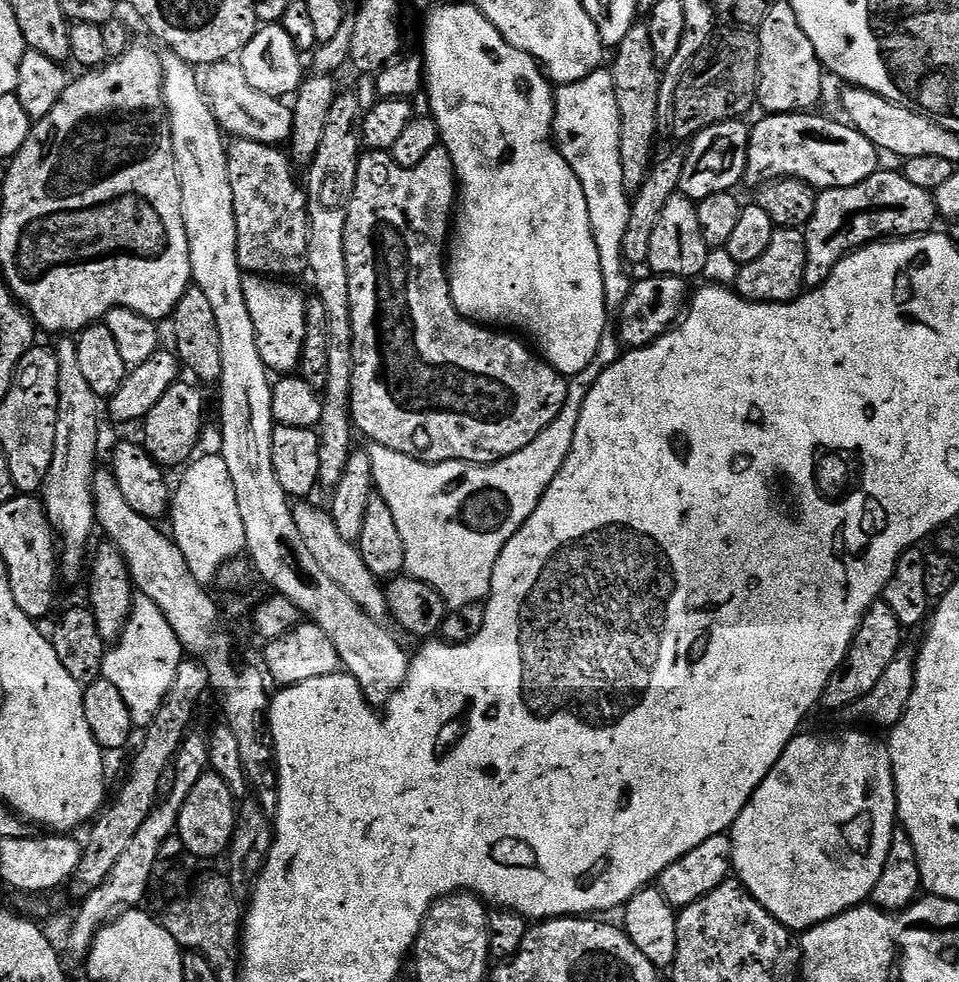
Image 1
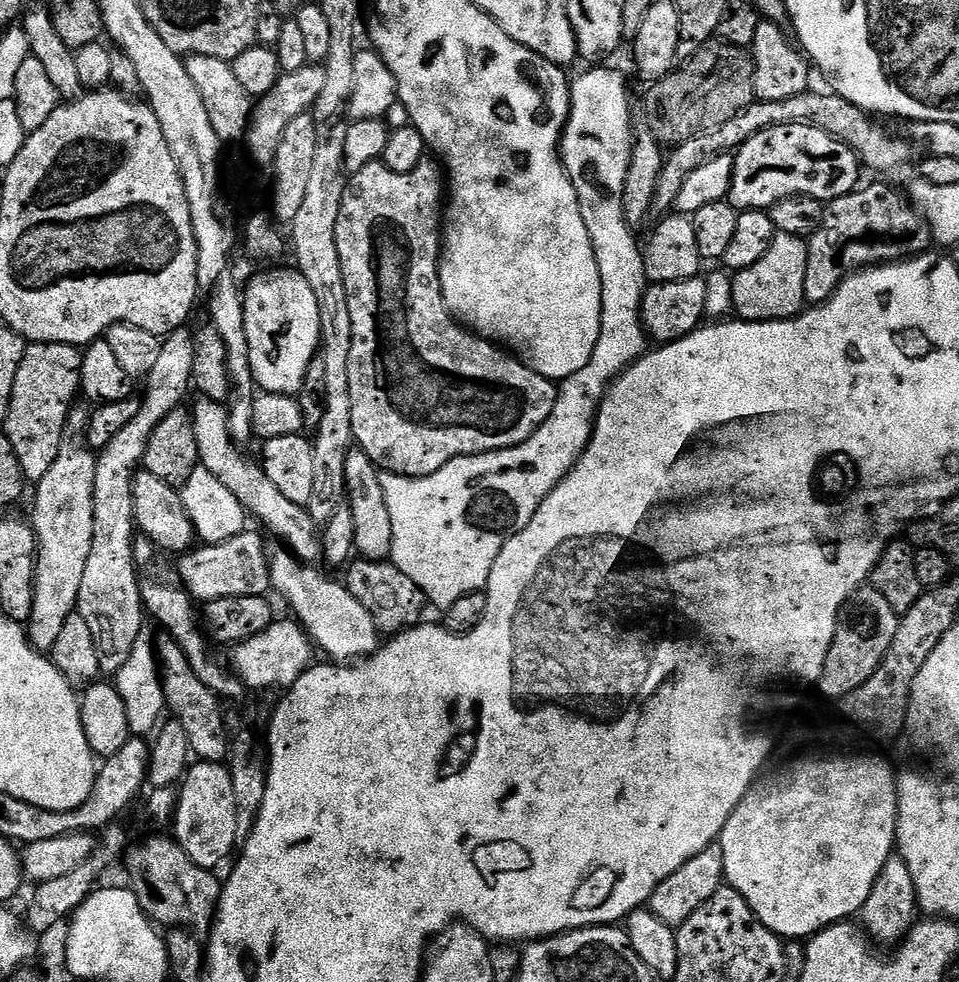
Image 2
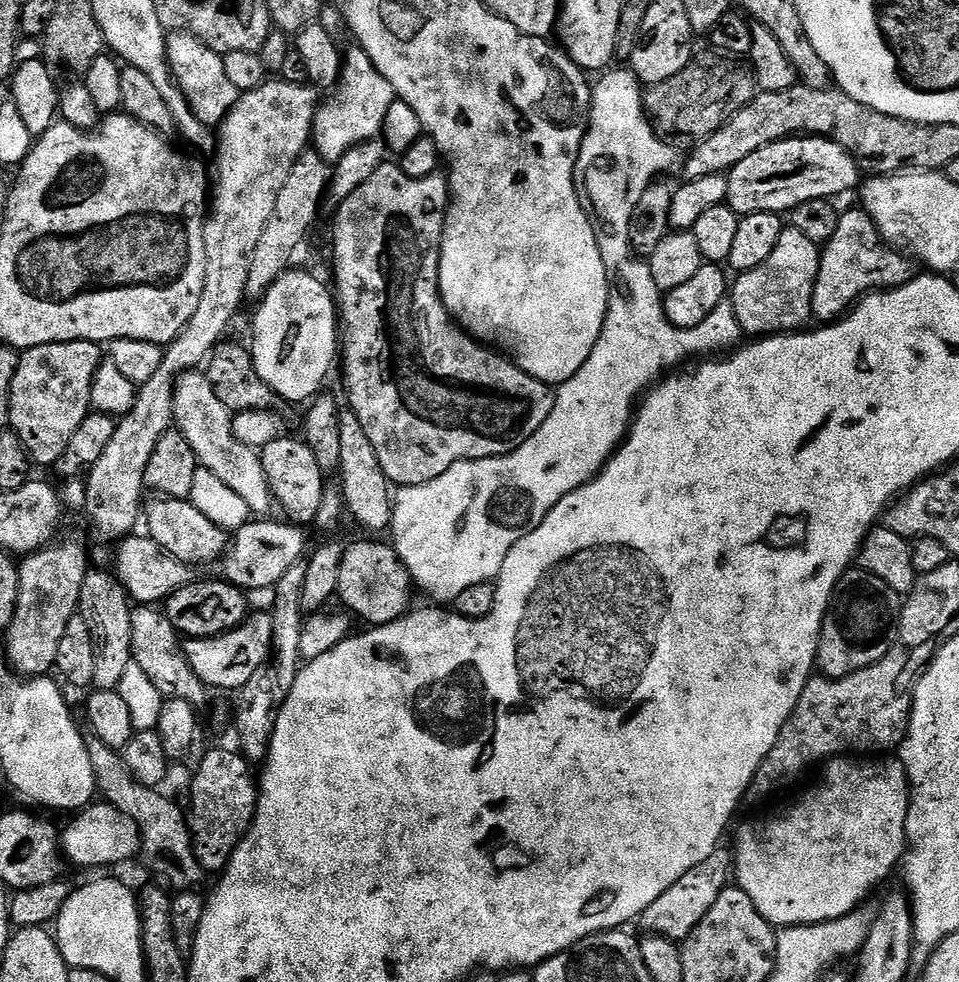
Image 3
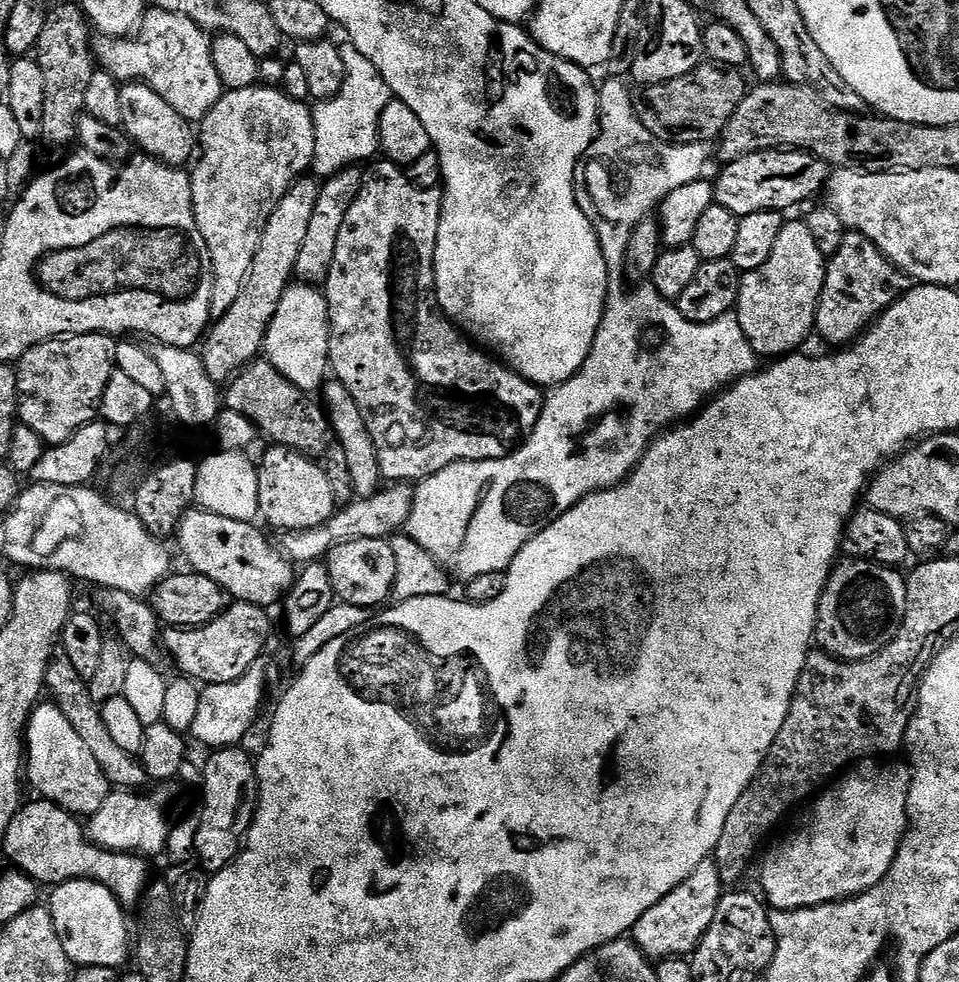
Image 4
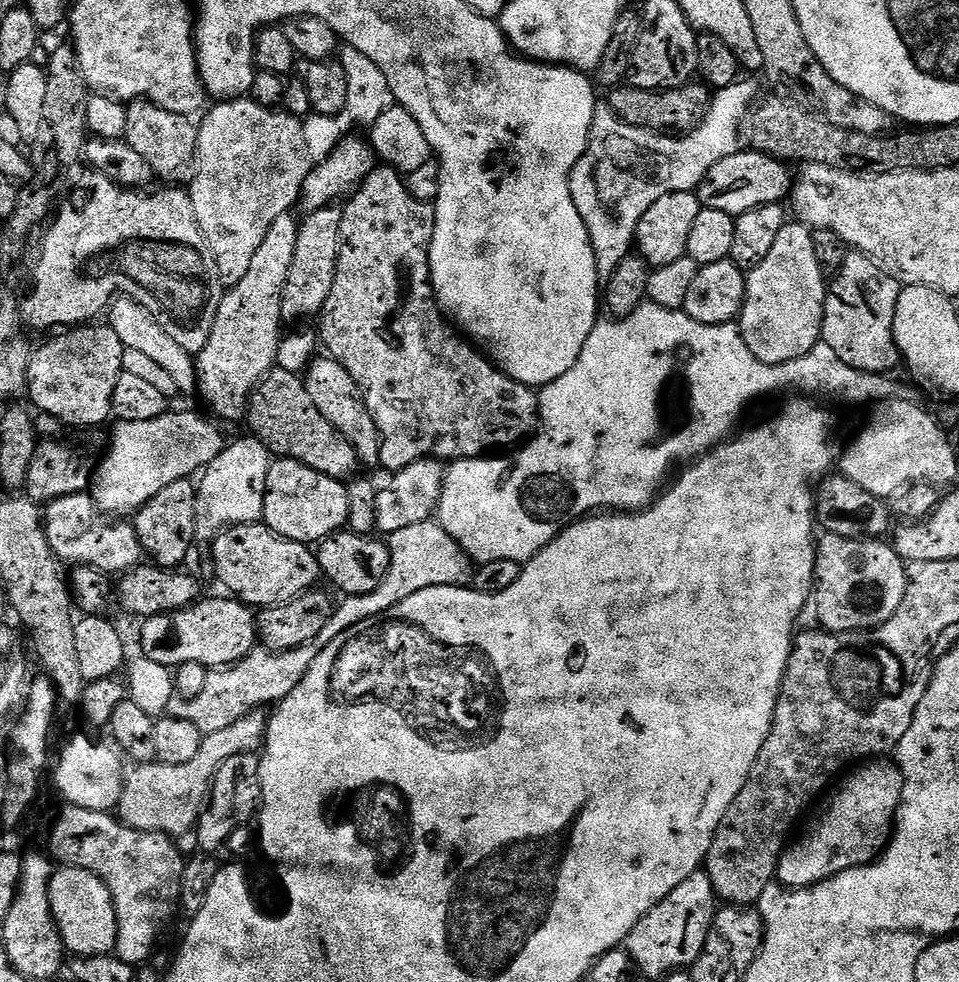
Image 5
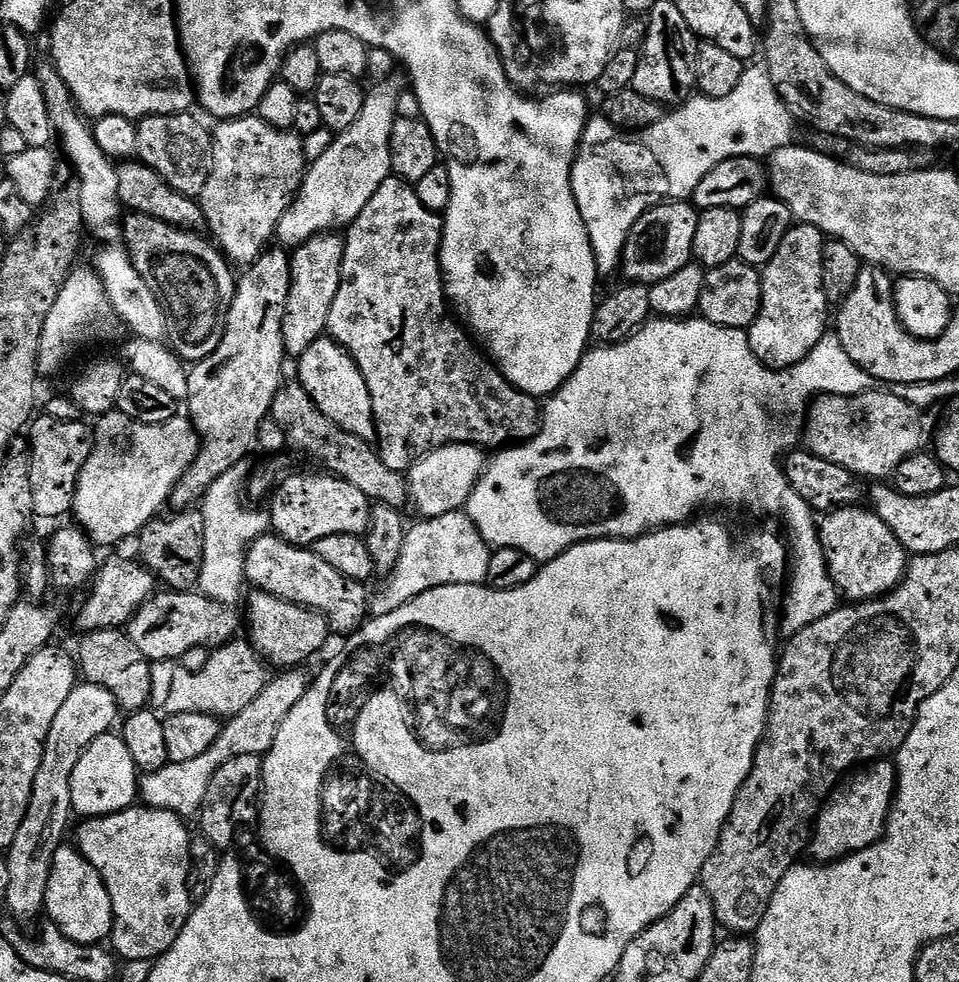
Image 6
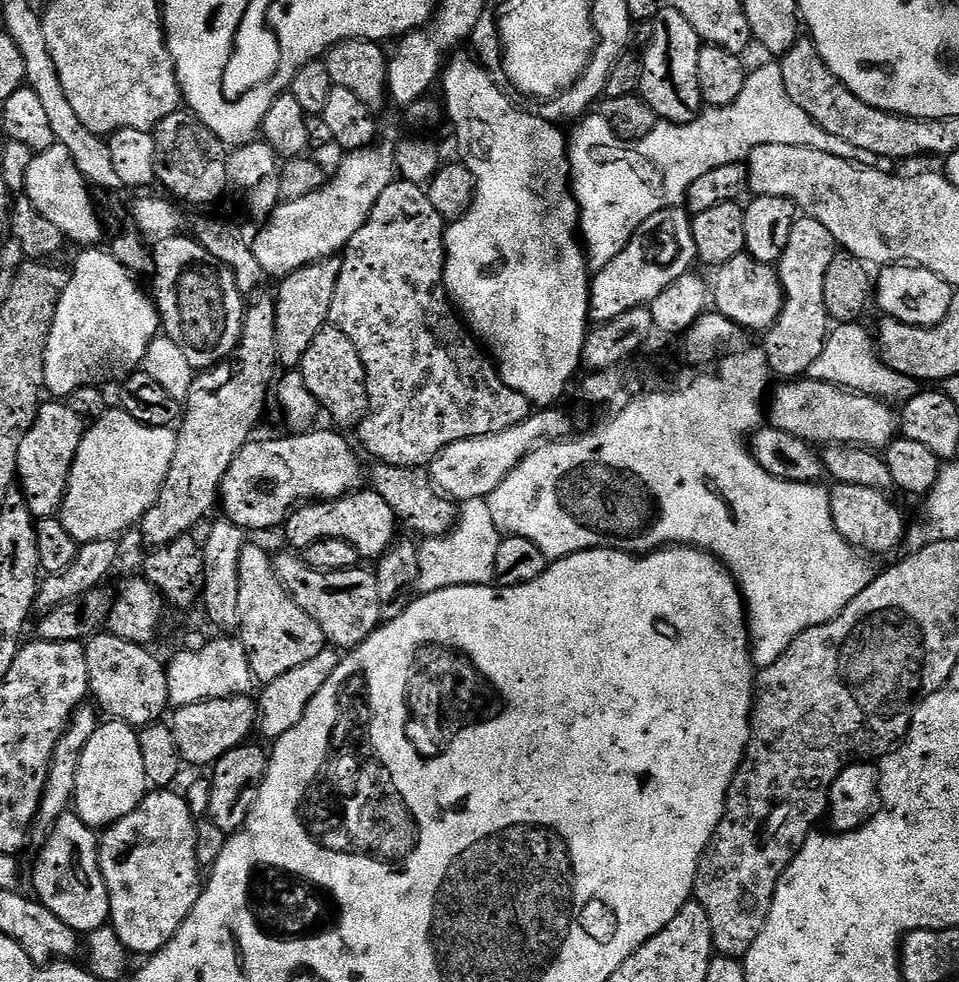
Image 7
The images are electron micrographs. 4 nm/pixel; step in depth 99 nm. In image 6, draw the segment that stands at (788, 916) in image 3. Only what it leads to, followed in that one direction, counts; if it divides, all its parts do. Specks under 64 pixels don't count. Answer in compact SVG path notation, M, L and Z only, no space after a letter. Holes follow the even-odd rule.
M885 758L865 764L859 770L853 771L825 800L823 808L820 809L806 849L807 855L812 855L813 857L809 857L816 864L831 864L833 860L845 860L855 852L866 850L884 835L888 827L888 811L892 809L894 797L896 797L896 766L891 759Z

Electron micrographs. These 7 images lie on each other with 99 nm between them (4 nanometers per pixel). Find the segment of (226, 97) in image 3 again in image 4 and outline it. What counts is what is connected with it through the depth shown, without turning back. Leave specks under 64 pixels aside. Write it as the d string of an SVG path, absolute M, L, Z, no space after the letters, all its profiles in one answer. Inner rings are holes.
M149 7L144 13L142 31L135 38L101 35L95 41L94 55L99 67L115 80L139 82L143 87L152 88L154 94L170 102L190 122L203 120L226 91L214 66L209 33L190 22L190 18L170 10Z

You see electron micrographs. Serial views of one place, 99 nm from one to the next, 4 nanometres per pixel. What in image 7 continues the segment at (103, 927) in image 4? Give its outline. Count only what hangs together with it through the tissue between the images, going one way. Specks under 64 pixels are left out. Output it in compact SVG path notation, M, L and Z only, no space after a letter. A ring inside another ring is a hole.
M69 810L52 827L48 841L39 849L40 857L36 860L36 869L32 872L32 884L36 887L35 895L66 926L75 932L89 934L105 927L110 920L110 898L106 890L104 875L100 869L100 846L98 836L93 829L84 824L75 811Z

